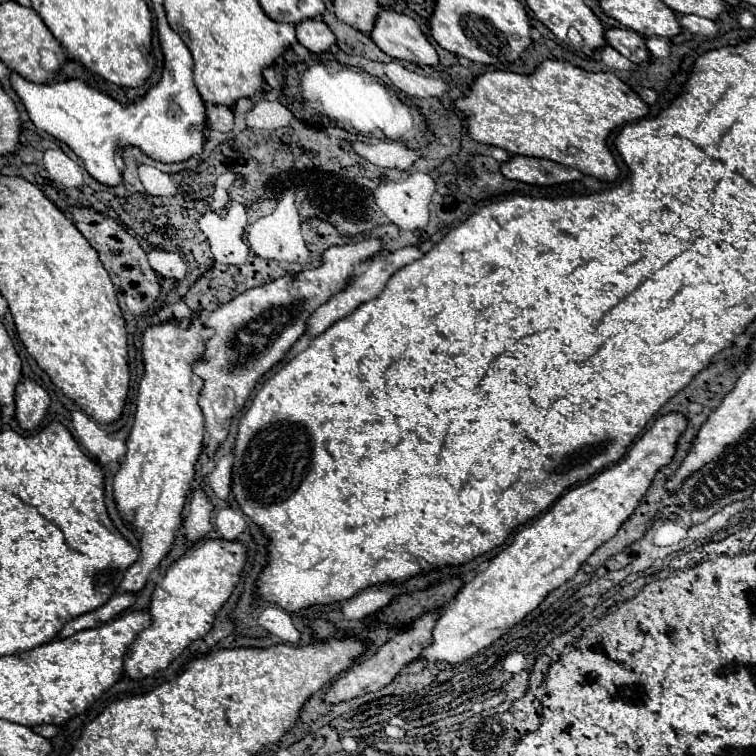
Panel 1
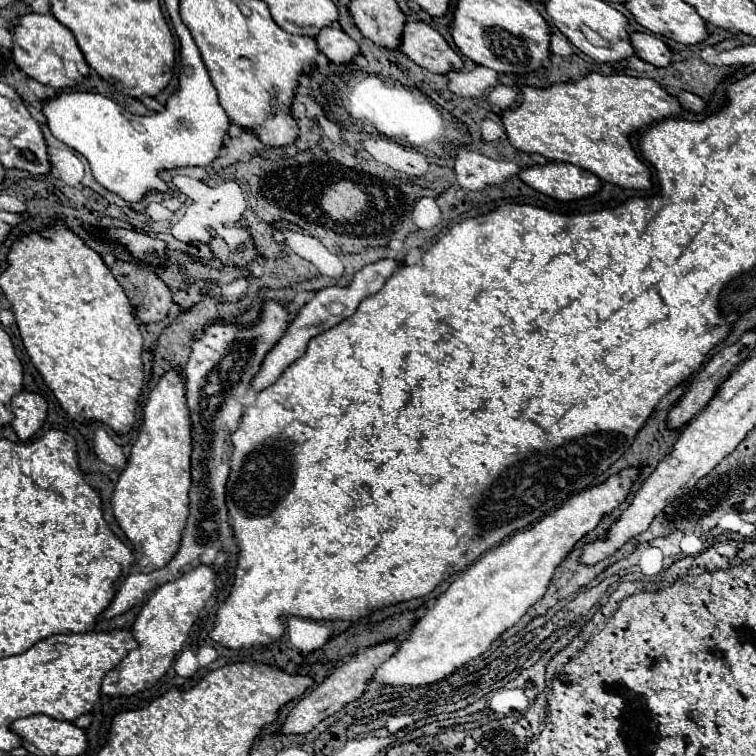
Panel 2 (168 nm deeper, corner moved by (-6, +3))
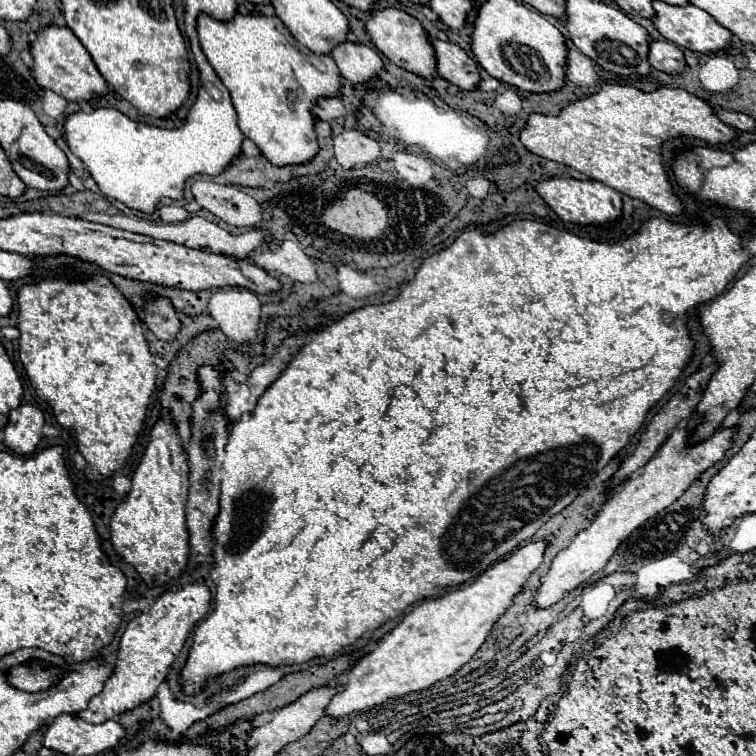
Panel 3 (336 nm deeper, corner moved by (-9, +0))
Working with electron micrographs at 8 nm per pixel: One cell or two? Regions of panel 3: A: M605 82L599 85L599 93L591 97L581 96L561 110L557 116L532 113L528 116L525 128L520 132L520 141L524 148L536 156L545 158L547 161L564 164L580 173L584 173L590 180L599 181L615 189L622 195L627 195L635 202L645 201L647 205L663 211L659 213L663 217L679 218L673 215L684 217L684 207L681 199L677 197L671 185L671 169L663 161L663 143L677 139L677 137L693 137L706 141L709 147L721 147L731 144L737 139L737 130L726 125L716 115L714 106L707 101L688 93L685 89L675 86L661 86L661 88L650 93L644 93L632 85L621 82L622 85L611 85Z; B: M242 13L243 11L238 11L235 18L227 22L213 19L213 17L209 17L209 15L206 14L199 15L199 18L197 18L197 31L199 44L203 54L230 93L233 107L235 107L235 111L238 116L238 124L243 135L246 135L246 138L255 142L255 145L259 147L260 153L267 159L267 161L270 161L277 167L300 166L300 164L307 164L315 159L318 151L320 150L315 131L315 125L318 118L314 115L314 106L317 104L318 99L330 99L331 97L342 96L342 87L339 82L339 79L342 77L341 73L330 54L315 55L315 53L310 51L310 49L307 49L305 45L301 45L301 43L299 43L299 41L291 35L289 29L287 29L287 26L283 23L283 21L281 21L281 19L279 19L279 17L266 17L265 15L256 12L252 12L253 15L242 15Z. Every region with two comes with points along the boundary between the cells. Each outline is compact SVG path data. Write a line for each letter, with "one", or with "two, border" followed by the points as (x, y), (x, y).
A: one
B: one

